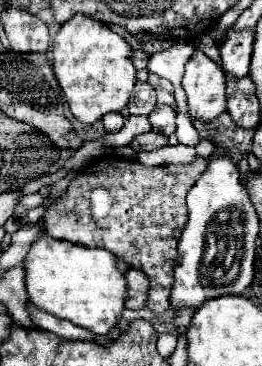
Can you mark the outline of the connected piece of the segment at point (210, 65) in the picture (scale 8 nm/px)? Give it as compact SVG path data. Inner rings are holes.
M203 52L195 54L185 64L183 90L187 96L187 112L193 122L211 122L227 110L225 74Z

